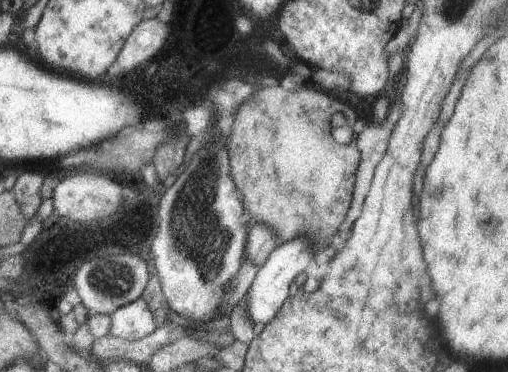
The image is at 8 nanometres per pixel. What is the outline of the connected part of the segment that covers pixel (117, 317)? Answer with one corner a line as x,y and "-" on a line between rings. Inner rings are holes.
143,296
115,310
111,317
110,336
136,341
149,336
158,326
155,314

